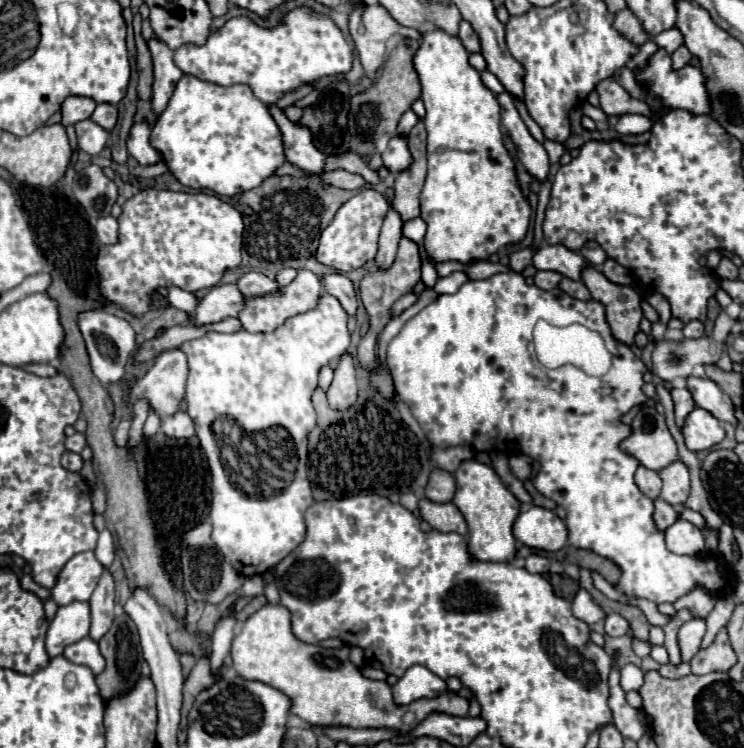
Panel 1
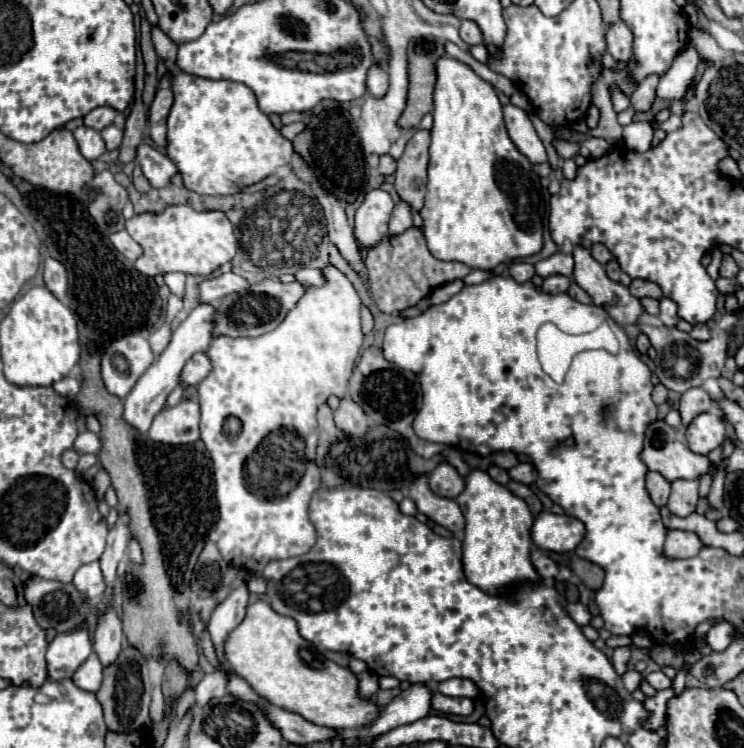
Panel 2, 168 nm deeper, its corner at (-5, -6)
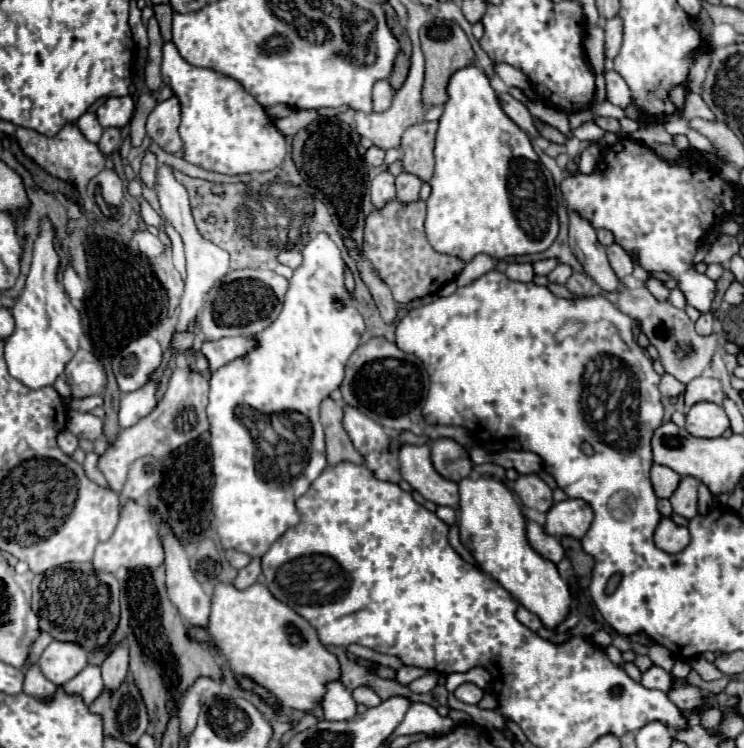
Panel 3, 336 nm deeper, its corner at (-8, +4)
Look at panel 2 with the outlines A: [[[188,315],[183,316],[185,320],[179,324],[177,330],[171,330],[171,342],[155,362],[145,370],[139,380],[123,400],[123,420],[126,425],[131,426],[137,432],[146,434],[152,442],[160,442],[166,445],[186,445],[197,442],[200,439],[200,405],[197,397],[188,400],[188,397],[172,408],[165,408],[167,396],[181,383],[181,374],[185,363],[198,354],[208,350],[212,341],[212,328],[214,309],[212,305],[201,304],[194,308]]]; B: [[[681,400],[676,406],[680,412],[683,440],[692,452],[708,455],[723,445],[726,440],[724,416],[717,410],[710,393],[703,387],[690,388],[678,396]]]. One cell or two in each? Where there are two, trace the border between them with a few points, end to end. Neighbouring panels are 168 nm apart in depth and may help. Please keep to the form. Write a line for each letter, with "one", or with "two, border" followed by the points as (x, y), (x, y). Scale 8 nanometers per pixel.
A: two, border (164, 407), (154, 417), (146, 433)
B: two, border (716, 409), (699, 413), (683, 428)

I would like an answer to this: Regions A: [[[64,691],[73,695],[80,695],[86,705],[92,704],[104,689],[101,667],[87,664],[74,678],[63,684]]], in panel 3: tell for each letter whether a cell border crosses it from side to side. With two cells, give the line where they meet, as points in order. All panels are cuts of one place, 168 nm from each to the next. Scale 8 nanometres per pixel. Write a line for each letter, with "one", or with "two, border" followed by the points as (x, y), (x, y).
A: one

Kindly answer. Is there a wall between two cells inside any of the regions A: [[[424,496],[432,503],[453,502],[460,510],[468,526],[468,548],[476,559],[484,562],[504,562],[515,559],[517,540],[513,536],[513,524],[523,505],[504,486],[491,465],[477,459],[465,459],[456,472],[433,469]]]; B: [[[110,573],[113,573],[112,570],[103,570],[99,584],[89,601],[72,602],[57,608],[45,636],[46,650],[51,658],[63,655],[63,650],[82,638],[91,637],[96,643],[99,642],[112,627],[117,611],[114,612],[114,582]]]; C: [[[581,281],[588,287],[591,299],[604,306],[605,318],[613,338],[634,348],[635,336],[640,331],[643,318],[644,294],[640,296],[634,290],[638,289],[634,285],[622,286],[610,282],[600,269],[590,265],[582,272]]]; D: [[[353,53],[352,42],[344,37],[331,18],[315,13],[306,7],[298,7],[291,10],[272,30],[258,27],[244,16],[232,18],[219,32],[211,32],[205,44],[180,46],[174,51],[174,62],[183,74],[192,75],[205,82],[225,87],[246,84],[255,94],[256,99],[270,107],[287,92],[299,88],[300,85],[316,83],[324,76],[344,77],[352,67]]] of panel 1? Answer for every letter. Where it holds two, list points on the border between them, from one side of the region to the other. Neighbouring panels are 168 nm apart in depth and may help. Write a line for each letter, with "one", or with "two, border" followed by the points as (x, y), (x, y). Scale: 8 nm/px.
A: two, border (453, 473), (455, 491), (451, 499), (452, 501)
B: two, border (89, 601), (90, 619), (89, 636)
C: one
D: one

